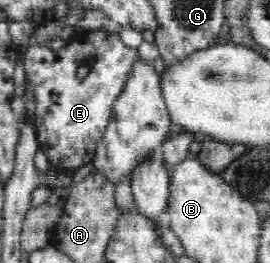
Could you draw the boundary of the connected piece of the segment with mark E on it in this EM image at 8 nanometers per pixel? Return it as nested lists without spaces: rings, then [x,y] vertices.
[[[101,30],[73,37],[61,55],[55,55],[47,47],[31,49],[31,43],[23,55],[27,81],[33,87],[38,149],[45,153],[51,170],[68,172],[93,163],[113,106],[134,61],[139,58],[137,49],[125,45],[118,33]]]

